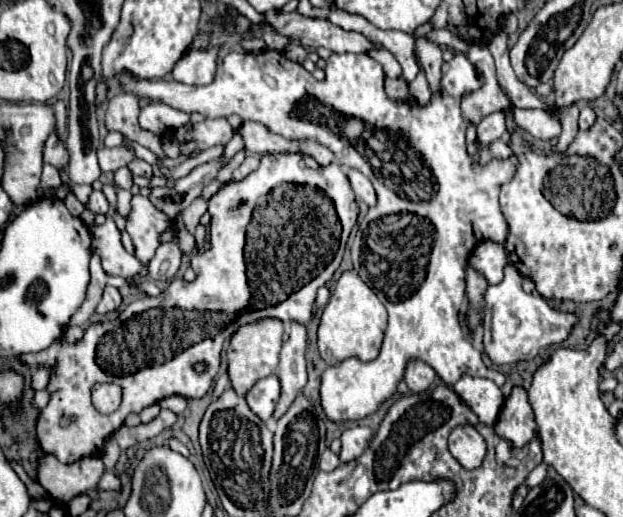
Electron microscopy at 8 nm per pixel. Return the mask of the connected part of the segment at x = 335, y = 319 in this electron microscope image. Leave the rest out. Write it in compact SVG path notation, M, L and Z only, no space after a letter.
M343 273L335 285L335 291L331 293L331 299L321 315L321 325L319 325L319 331L317 331L317 345L319 345L319 353L323 357L323 361L327 365L339 365L343 363L345 359L359 359L359 361L373 361L379 357L379 347L381 347L381 341L383 341L383 331L387 327L387 311L383 307L383 303L377 299L377 295L359 279L357 273Z

